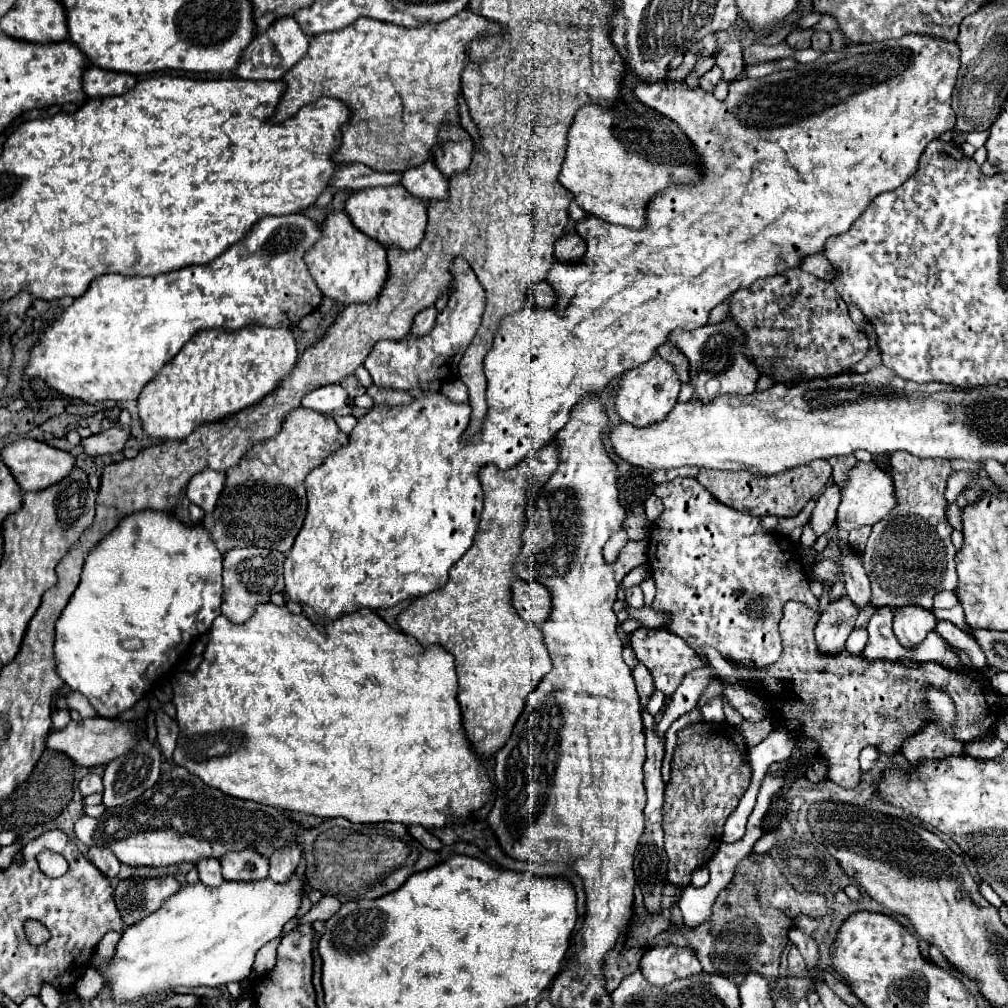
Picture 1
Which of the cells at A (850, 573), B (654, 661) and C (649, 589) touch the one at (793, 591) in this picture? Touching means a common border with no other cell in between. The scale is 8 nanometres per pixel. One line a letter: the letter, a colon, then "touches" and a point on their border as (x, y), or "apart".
A: apart
B: touches (682, 638)
C: touches (655, 587)

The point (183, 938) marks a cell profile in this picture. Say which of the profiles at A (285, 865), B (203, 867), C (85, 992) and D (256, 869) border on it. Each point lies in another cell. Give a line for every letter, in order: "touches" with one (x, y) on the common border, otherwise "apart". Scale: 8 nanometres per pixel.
A: touches (279, 882)
B: touches (211, 886)
C: touches (102, 976)
D: touches (245, 880)

